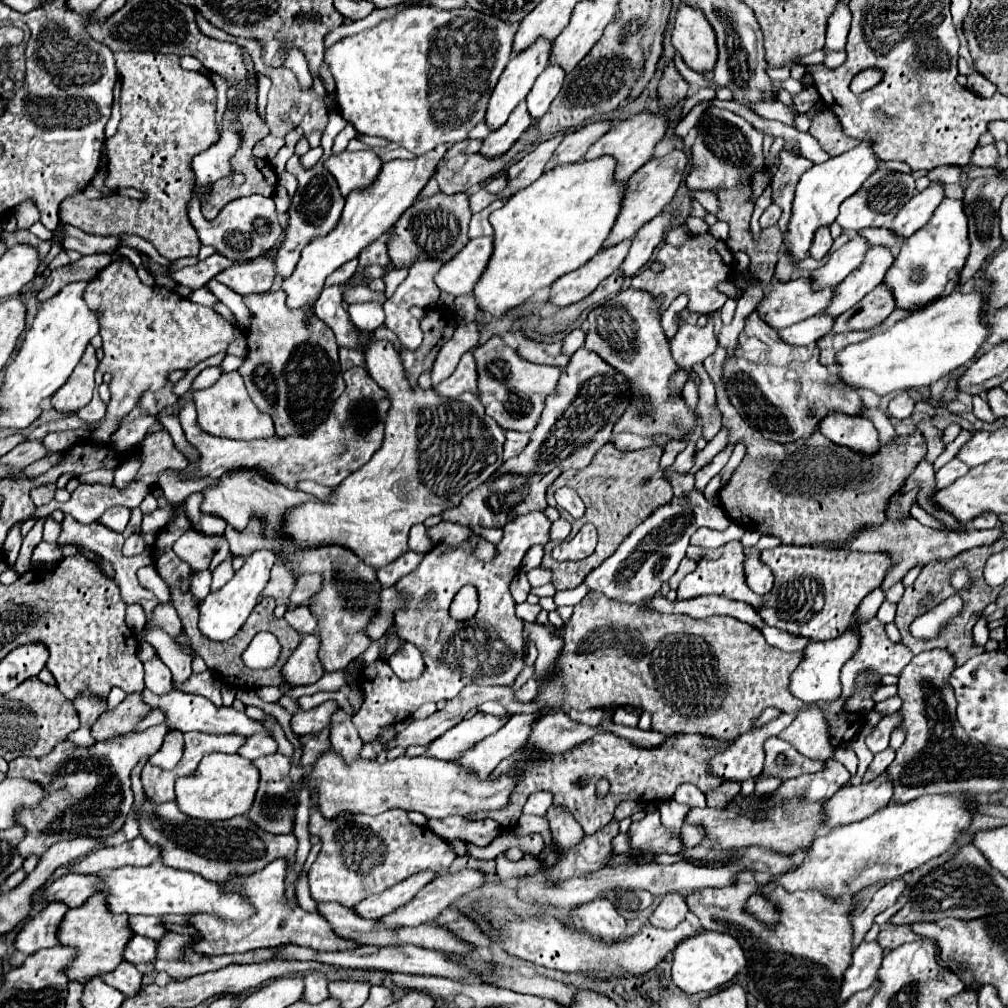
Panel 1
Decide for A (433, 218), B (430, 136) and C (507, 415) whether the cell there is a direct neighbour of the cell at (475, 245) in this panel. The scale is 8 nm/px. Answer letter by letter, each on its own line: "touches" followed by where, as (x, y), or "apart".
A: touches (457, 252)
B: apart
C: apart

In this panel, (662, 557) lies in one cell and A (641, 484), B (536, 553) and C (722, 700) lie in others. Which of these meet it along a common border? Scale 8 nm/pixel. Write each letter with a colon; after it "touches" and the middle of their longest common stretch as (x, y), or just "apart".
A: touches (626, 537)
B: apart
C: touches (613, 600)

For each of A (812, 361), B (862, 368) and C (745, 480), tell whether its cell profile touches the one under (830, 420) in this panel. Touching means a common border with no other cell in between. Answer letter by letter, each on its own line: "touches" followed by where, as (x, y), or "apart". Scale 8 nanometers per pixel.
A: touches (835, 411)
B: apart
C: touches (847, 446)

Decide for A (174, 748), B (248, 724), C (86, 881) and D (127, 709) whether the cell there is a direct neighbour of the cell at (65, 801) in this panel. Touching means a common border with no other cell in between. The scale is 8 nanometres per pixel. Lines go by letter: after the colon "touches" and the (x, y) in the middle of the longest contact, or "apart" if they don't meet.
A: touches (162, 743)
B: touches (169, 724)
C: apart
D: touches (116, 736)

